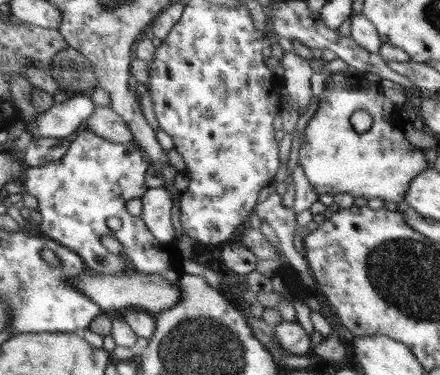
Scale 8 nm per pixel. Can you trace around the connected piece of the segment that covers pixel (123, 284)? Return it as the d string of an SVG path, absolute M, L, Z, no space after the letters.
M83 272L76 278L68 280L70 285L77 287L83 291L89 298L93 299L100 307L102 307L103 314L109 310L143 310L150 314L157 316L162 310L173 306L180 298L181 291L176 284L171 284L158 274L143 274L142 272L125 272L117 276L110 274L91 274L90 272Z

